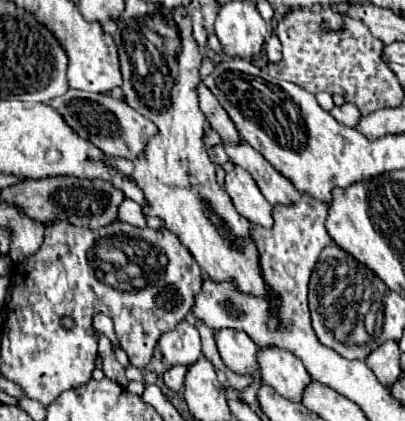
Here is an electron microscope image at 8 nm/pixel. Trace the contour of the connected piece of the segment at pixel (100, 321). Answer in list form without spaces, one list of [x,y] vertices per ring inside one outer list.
[[[99,312],[99,314],[93,316],[93,320],[95,320],[95,322],[93,322],[93,328],[95,328],[95,330],[99,330],[101,334],[105,334],[109,340],[113,340],[113,344],[119,344],[119,342],[115,340],[115,334],[113,334],[113,320],[111,320],[109,316],[105,316],[105,314]]]

